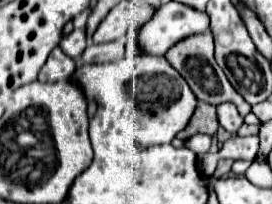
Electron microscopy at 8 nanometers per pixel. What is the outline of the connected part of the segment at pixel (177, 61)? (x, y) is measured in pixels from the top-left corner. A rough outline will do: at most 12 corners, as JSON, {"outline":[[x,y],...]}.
{"outline":[[196,33],[164,55],[198,101],[250,105],[214,59],[212,33]]}

